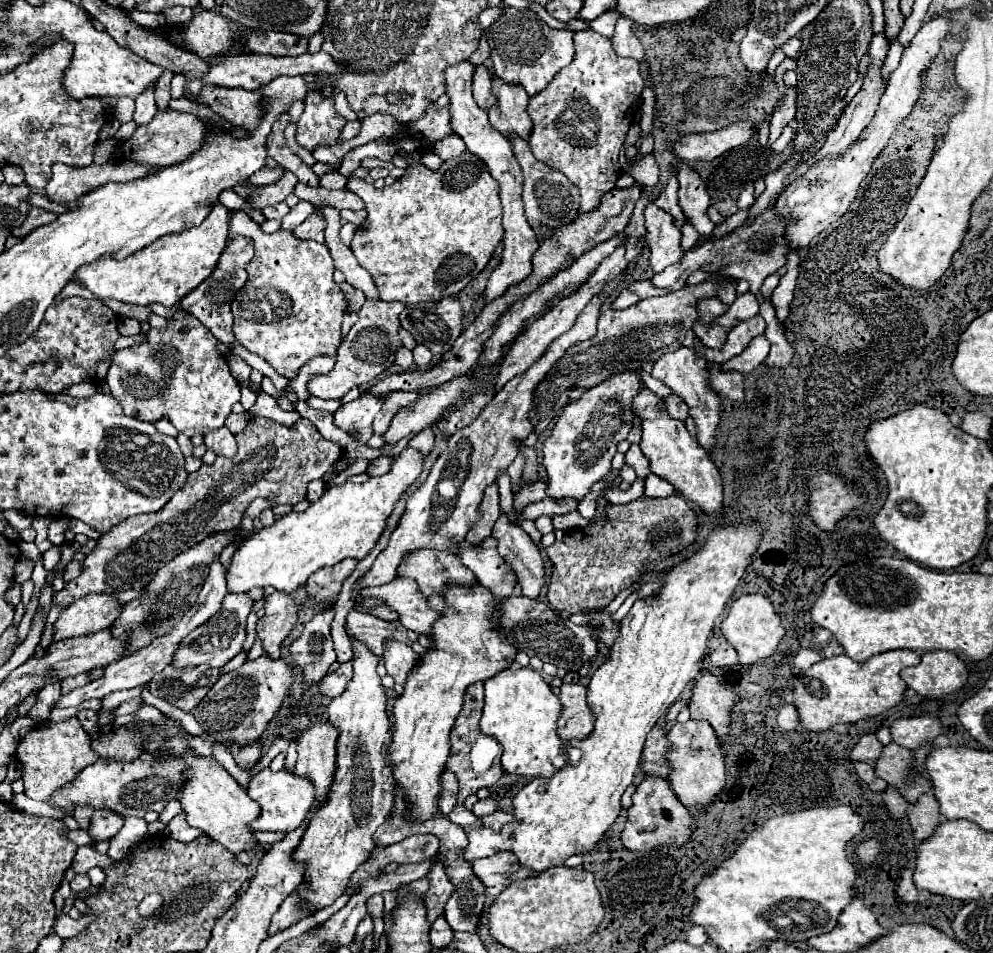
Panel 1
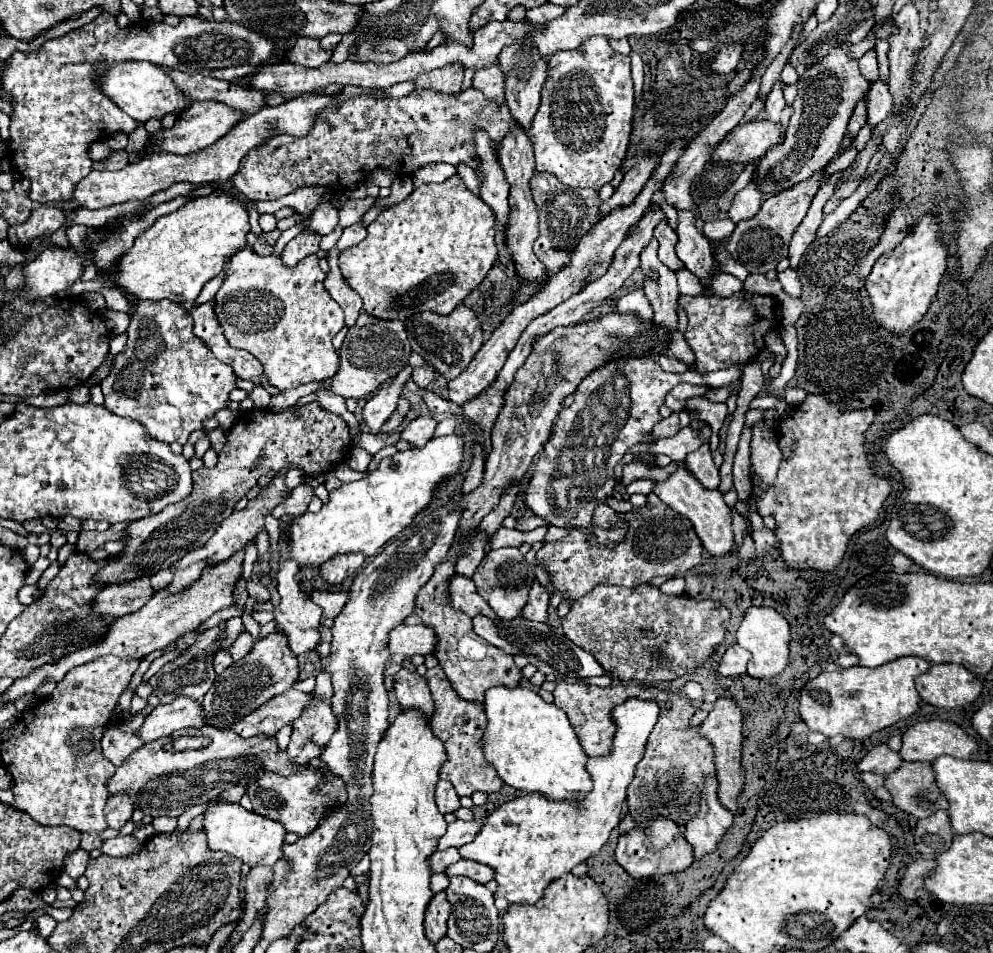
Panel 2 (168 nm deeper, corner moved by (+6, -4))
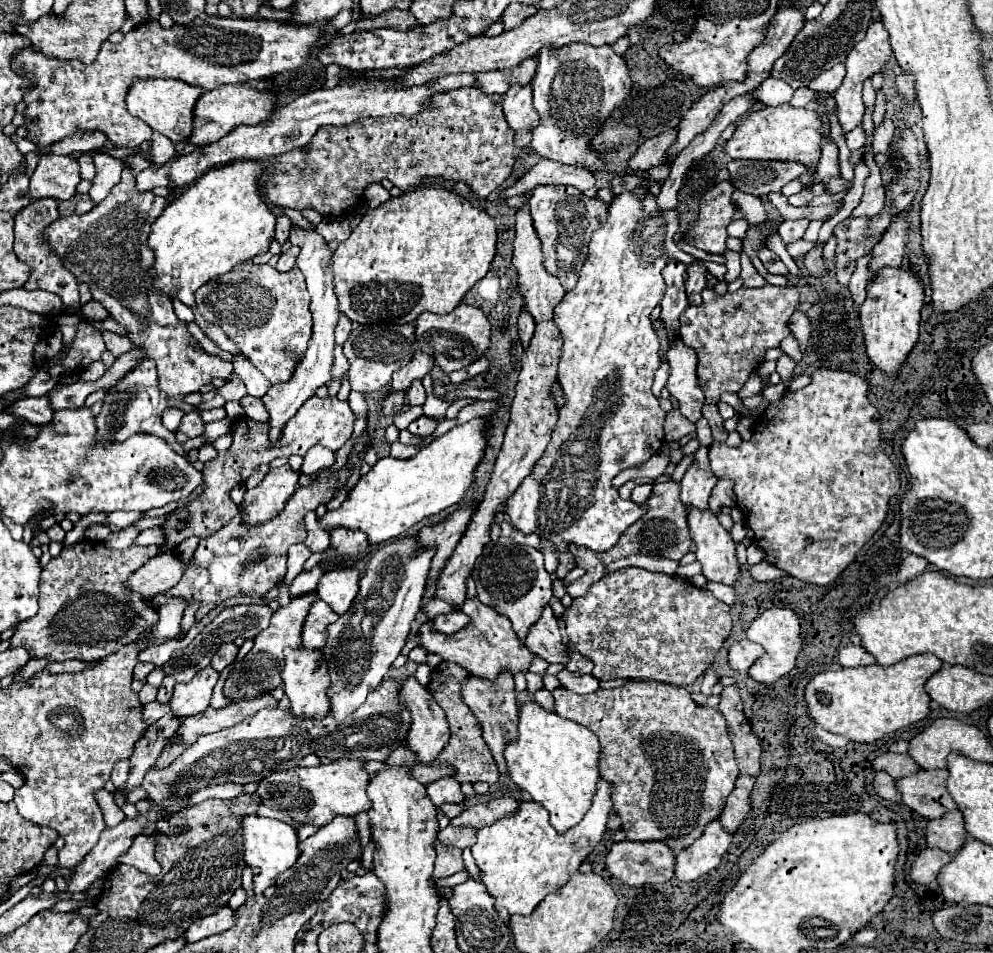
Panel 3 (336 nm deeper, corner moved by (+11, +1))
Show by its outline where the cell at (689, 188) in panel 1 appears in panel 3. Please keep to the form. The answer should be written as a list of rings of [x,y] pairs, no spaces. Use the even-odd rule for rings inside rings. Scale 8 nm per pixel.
[[[691,264],[687,270],[689,278],[685,282],[685,292],[687,292],[689,304],[693,304],[693,306],[701,304],[701,290],[707,286],[705,284],[705,272],[707,270],[701,264]]]

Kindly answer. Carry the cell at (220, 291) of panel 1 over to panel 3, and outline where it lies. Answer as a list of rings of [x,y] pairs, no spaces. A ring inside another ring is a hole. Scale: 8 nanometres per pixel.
[[[235,356],[235,374],[245,382],[249,396],[263,398],[271,386],[271,382],[245,358],[245,356]]]

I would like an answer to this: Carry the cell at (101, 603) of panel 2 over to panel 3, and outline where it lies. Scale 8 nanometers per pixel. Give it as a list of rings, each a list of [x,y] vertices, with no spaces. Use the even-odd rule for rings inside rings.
[[[161,552],[149,562],[145,562],[133,576],[129,576],[129,588],[153,598],[169,592],[185,574],[187,564],[179,560],[173,552]]]

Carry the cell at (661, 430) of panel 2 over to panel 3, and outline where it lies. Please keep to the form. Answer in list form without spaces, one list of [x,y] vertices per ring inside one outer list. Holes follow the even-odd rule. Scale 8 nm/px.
[[[673,410],[667,414],[665,420],[665,442],[673,442],[673,440],[681,440],[687,434],[695,432],[695,424],[691,424],[687,418],[681,418],[679,410]]]

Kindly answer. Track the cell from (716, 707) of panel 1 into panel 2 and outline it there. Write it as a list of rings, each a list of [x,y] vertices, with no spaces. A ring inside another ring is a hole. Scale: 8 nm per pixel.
[[[718,697],[714,701],[712,711],[706,715],[706,719],[698,725],[698,733],[710,741],[714,749],[714,765],[716,765],[716,775],[718,775],[718,797],[722,803],[734,813],[736,811],[736,797],[742,789],[744,783],[744,771],[740,767],[740,743],[742,743],[742,713],[734,699],[730,697]]]

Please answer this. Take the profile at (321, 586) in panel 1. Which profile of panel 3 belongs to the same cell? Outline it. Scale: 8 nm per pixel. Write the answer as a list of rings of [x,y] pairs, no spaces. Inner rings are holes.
[[[335,528],[331,532],[331,548],[337,550],[341,556],[355,556],[363,554],[369,546],[367,534],[361,530],[347,530],[347,528]]]

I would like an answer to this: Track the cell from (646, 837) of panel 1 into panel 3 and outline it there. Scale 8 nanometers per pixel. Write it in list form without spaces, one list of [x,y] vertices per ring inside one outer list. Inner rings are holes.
[[[617,842],[607,854],[609,872],[627,886],[663,884],[673,878],[675,854],[665,842]]]

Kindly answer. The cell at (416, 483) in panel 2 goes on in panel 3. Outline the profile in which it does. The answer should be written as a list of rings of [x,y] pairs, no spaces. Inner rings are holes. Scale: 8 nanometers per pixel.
[[[475,418],[451,428],[447,434],[423,448],[415,458],[381,458],[377,466],[373,466],[369,474],[365,474],[351,490],[341,508],[331,510],[319,518],[321,526],[327,532],[337,526],[363,530],[369,536],[369,544],[381,544],[407,532],[421,520],[461,504],[469,486],[475,482],[475,470],[485,456],[487,430],[491,424],[493,422],[489,418]]]

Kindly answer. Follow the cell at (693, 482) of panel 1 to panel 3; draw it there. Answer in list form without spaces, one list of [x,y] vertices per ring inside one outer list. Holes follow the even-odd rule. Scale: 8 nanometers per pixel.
[[[689,510],[687,522],[691,538],[697,544],[697,560],[701,564],[701,574],[709,582],[721,582],[733,586],[739,578],[739,562],[735,558],[735,542],[725,530],[717,516],[709,510]]]

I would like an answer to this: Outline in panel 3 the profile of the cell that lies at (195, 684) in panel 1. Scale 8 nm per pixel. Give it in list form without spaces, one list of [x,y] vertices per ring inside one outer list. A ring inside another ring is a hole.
[[[229,606],[225,608],[211,624],[207,624],[199,634],[197,638],[177,656],[177,658],[171,658],[167,664],[165,664],[165,674],[167,676],[173,676],[177,682],[189,682],[193,678],[193,674],[197,670],[203,670],[205,666],[209,666],[215,650],[223,644],[223,642],[233,642],[235,638],[255,638],[261,630],[265,630],[269,626],[269,618],[271,618],[273,610],[269,606]]]

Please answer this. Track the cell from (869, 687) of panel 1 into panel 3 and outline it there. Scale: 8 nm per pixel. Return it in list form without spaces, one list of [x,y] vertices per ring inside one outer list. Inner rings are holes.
[[[919,654],[893,666],[873,664],[821,672],[805,688],[809,714],[825,730],[847,736],[853,742],[877,742],[885,734],[917,724],[929,716],[931,698],[925,692],[925,682],[939,672],[941,666],[943,660],[935,654]]]

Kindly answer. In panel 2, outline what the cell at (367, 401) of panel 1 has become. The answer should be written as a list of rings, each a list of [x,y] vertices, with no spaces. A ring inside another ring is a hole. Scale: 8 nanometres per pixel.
[[[406,365],[396,377],[390,387],[380,389],[374,397],[370,397],[362,409],[362,421],[370,429],[370,433],[378,433],[382,423],[392,415],[396,409],[396,403],[400,399],[400,389],[406,383],[406,379],[412,375],[412,365]]]

